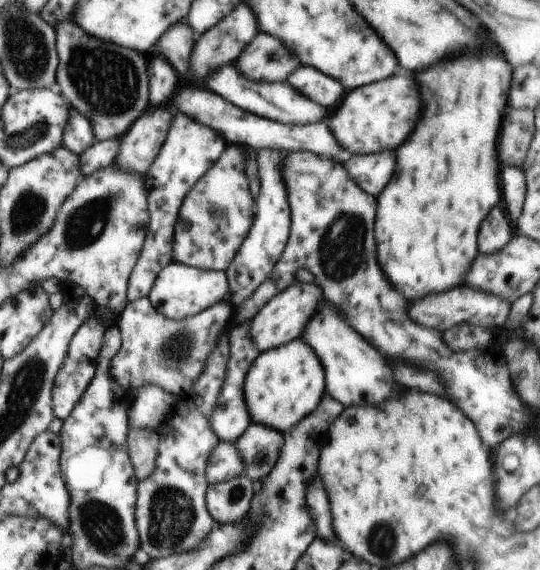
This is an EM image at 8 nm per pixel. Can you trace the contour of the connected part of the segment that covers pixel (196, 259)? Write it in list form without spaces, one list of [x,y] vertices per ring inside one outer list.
[[[230,145],[212,169],[208,169],[208,173],[190,189],[178,215],[178,229],[172,243],[173,262],[216,271],[226,269],[232,263],[250,231],[254,215],[254,199],[248,191],[244,167],[244,149],[240,145]]]

